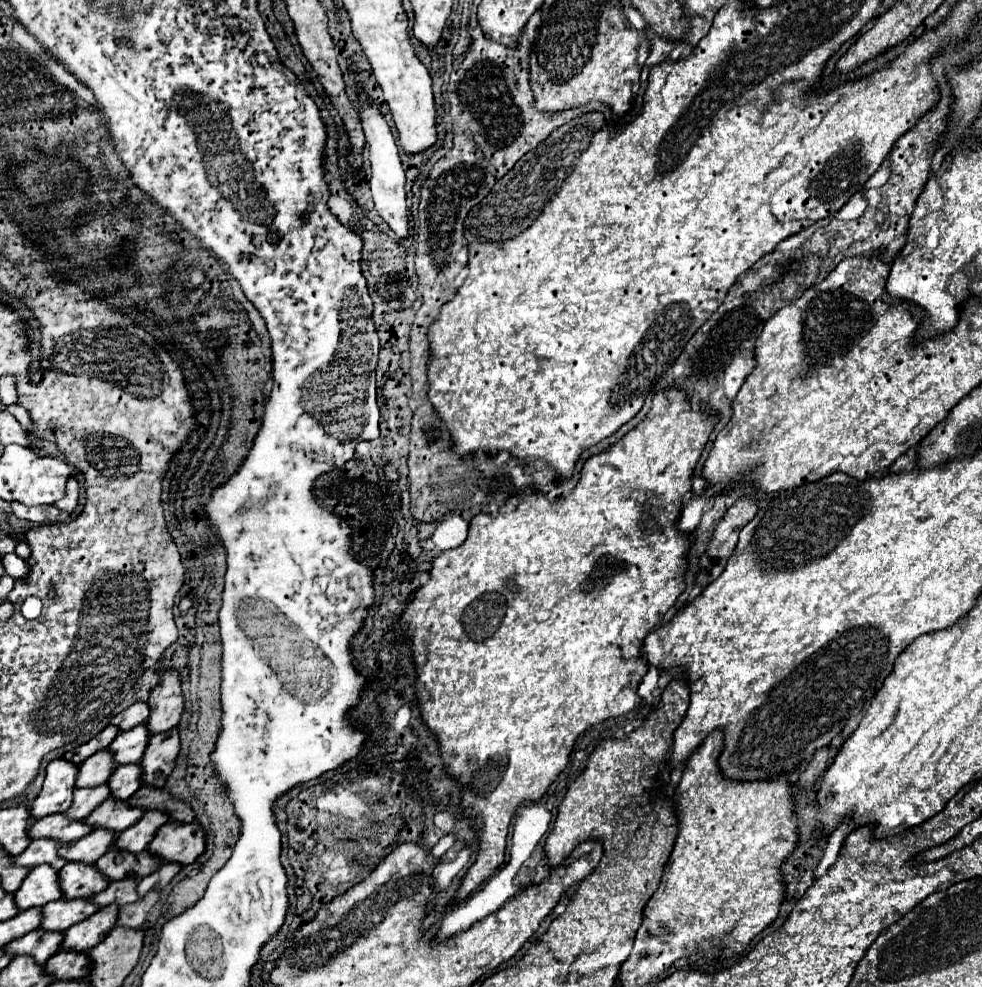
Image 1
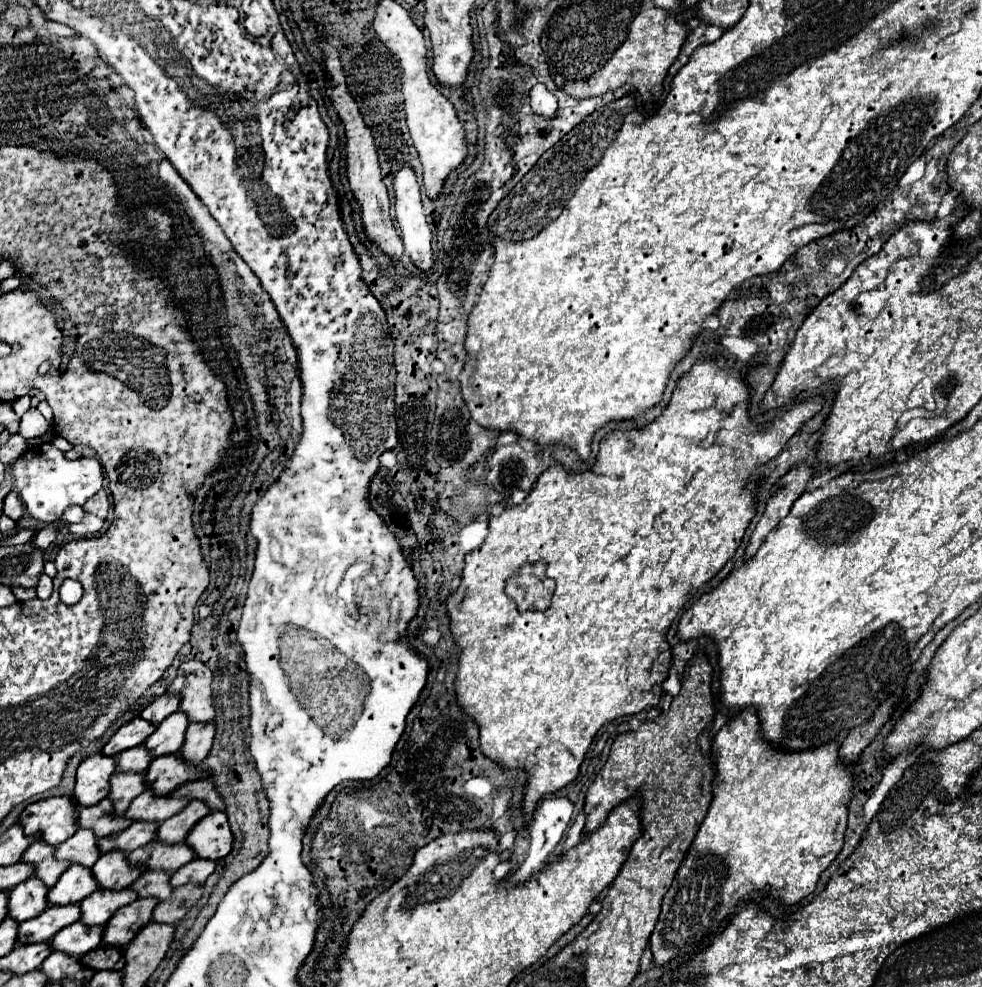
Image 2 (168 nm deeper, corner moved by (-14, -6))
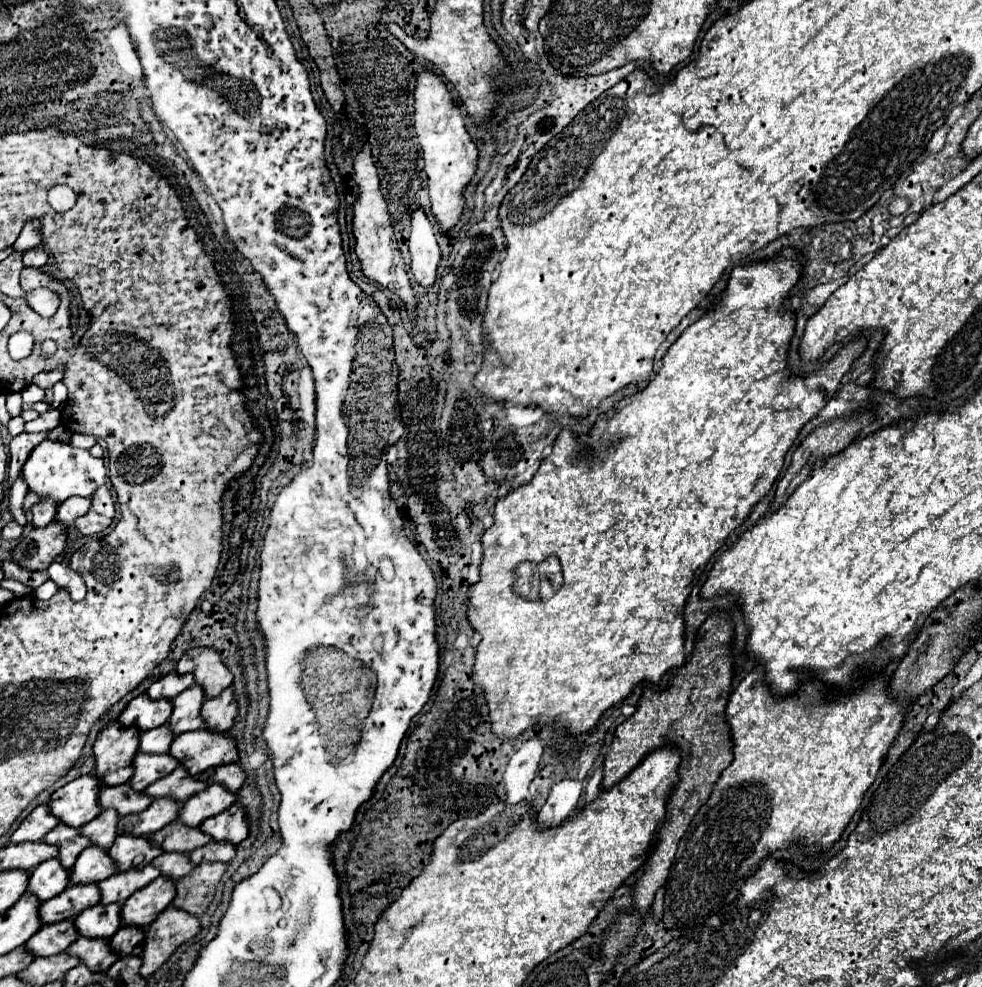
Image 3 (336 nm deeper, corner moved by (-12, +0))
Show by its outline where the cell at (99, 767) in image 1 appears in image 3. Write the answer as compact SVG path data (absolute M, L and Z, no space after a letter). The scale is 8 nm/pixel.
M168 725L142 731L140 735L140 751L144 753L168 753L170 743L174 741L174 735Z

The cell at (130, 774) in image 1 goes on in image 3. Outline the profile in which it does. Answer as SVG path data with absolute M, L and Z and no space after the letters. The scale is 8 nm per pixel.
M204 727L200 731L178 735L170 747L170 755L174 755L190 775L238 761L236 739L228 731L216 733Z

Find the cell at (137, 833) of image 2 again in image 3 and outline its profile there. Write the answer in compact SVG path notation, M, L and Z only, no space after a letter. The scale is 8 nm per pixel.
M156 799L146 811L122 817L118 823L118 833L152 835L172 823L178 817L180 807L182 803L174 803L174 799Z

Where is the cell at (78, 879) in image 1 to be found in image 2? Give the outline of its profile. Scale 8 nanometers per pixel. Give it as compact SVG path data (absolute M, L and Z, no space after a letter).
M120 851L104 853L92 867L92 875L100 889L122 891L128 889L138 877L144 873L144 867L130 867L126 863L126 855Z

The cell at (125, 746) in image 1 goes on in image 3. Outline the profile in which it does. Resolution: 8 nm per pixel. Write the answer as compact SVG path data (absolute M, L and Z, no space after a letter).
M198 683L190 685L184 693L180 693L178 697L172 699L174 711L172 711L172 717L168 719L168 727L174 731L174 735L186 733L186 731L196 731L204 725L204 721L200 717L200 709L202 709L204 701L206 701L206 695L204 695L202 687L198 687Z

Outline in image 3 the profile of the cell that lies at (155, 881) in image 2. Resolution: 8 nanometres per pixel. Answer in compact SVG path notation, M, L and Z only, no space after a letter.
M162 853L158 859L152 861L152 865L158 867L162 871L162 875L168 875L172 879L180 879L196 867L190 861L188 853Z

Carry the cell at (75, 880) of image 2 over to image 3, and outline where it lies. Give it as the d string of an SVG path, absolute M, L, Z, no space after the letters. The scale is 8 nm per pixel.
M88 845L72 867L72 883L98 883L114 873L118 873L118 865L108 851L98 845Z

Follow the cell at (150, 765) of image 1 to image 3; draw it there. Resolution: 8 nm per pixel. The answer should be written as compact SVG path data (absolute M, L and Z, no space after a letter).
M226 687L218 697L206 699L202 707L202 719L208 729L214 731L228 731L234 725L238 715L238 701L234 695L234 687Z

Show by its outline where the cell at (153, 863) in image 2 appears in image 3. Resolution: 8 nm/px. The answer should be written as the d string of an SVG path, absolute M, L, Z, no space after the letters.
M172 821L170 825L150 835L150 839L156 841L164 851L178 851L178 853L190 853L212 841L210 835L206 835L198 827L184 827L182 821Z

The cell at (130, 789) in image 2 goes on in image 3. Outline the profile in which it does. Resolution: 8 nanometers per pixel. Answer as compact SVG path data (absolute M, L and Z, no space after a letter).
M138 753L134 759L134 775L128 781L136 791L144 791L150 783L166 777L170 771L174 771L180 763L172 759L170 753L162 755L150 755L150 753Z

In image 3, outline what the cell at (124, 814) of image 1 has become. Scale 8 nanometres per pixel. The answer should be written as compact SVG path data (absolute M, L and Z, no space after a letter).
M178 765L170 775L166 775L164 779L158 779L156 783L152 783L144 793L158 799L158 797L168 797L172 795L176 801L184 803L186 799L190 799L194 793L204 791L210 783L206 783L206 779L196 779L192 775L188 775L188 771Z

